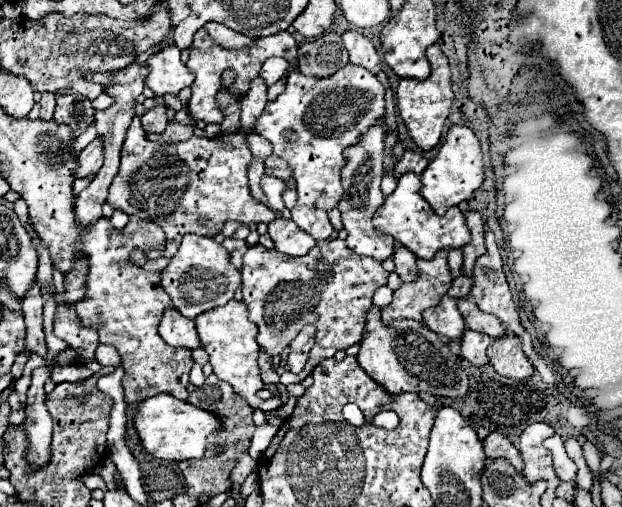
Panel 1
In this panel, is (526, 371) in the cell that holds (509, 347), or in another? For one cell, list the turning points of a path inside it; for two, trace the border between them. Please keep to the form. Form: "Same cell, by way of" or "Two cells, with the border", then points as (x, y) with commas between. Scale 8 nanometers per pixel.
Same cell, by way of (520, 371)

